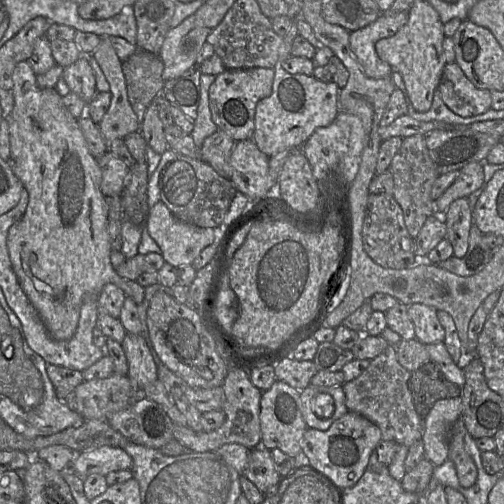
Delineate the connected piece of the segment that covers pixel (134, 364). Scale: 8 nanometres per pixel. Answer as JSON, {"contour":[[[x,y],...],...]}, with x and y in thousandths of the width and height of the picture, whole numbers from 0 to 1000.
{"contour":[[[252,661],[242,690],[254,720],[254,748],[272,774],[313,752],[312,726],[282,665]]]}

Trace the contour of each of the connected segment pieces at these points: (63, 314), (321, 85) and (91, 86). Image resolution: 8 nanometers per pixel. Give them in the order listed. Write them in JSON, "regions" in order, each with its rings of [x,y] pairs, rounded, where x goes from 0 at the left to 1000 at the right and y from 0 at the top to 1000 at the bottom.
{"regions":[[[[52,121],[32,129],[24,157],[28,212],[10,234],[18,252],[22,333],[56,383],[56,405],[40,438],[18,452],[14,494],[26,538],[97,665],[107,675],[129,677],[149,663],[169,587],[194,591],[206,565],[220,562],[276,605],[288,591],[288,571],[272,558],[238,550],[218,520],[212,407],[198,375],[202,339],[175,296],[155,236],[129,212],[109,175],[75,171],[73,149]]],[[[562,81],[544,133],[540,185],[508,210],[502,280],[532,312],[565,296],[597,294],[629,254],[655,248],[673,224],[675,175],[669,167],[639,163],[623,151],[575,147],[563,139],[562,123],[577,111],[577,97],[579,87]]],[[[163,111],[149,125],[127,133],[123,155],[139,181],[153,187],[173,206],[194,185],[188,149],[173,111]]]]}

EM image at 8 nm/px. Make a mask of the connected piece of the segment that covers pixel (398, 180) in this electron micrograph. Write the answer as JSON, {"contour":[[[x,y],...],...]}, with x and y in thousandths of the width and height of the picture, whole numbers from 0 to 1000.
{"contour":[[[845,268],[800,274],[792,300],[778,315],[772,339],[782,355],[780,391],[800,417],[802,438],[812,464],[823,474],[843,438],[865,425],[865,399],[855,391],[855,377],[873,345],[853,310]]]}

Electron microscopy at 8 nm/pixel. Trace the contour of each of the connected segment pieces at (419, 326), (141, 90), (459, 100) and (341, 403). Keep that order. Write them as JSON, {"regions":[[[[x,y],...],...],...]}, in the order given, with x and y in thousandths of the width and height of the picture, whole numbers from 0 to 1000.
{"regions":[[[[837,601],[810,605],[825,673],[839,683],[881,679],[883,655],[867,629],[867,613]]],[[[278,97],[242,123],[254,196],[278,246],[294,210],[321,185],[323,137],[315,109]]],[[[885,125],[869,173],[879,204],[915,232],[937,232],[974,216],[974,183],[944,175],[907,125]]],[[[613,764],[595,776],[597,819],[611,849],[649,853],[688,815],[679,766]]]]}

